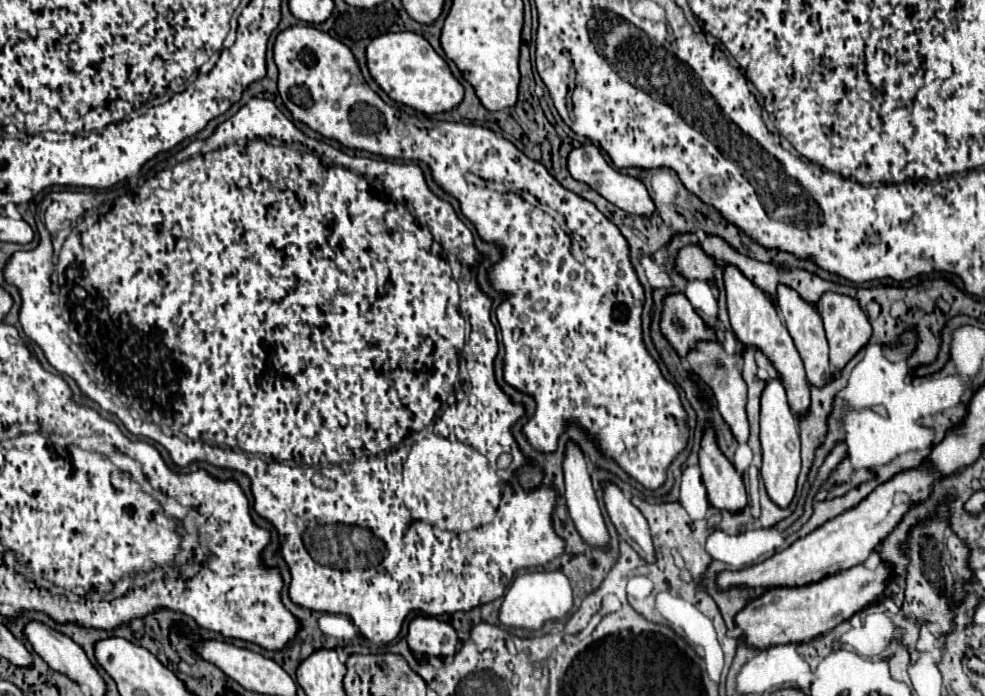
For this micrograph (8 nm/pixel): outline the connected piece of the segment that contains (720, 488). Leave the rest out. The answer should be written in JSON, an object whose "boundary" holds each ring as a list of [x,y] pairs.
{"boundary":[[[710,425],[702,433],[698,461],[710,503],[716,509],[740,511],[748,501],[742,477],[718,447],[716,431]]]}

